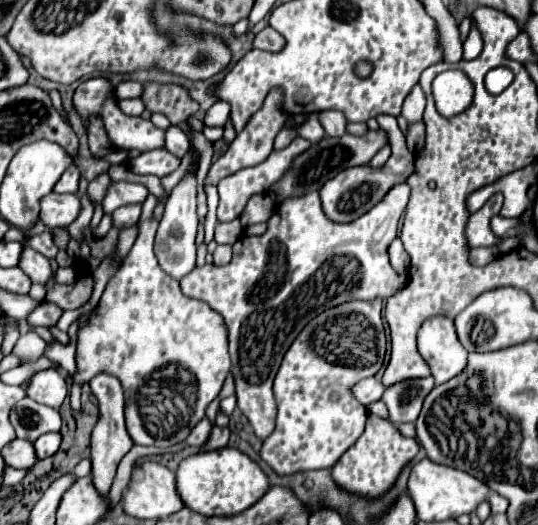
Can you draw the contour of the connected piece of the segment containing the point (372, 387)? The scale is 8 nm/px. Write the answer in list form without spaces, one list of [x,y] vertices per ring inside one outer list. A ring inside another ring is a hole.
[[[366,378],[366,380],[362,380],[362,382],[358,382],[358,384],[354,386],[354,396],[356,396],[358,402],[364,404],[364,406],[380,400],[382,394],[384,394],[384,386],[382,386],[382,382],[376,380],[376,378]]]

